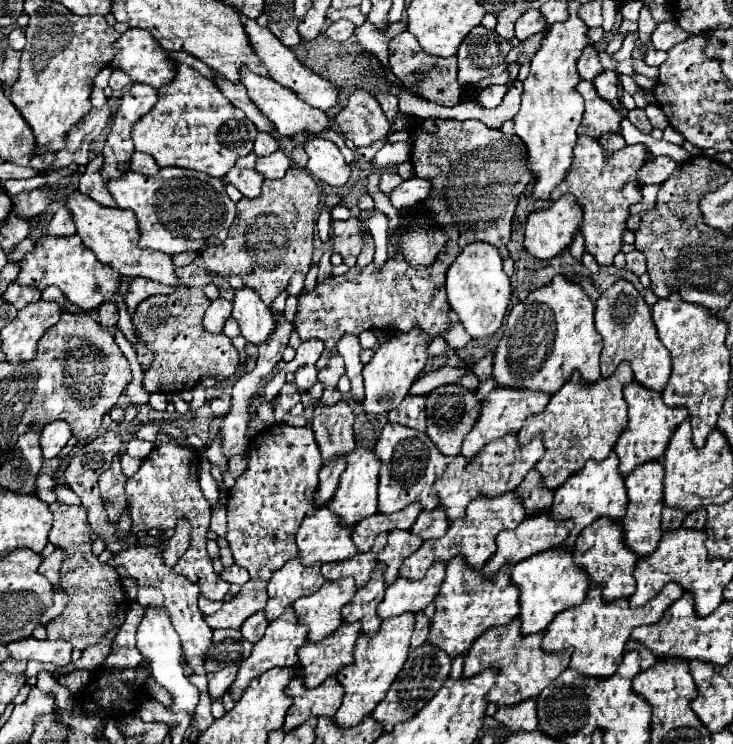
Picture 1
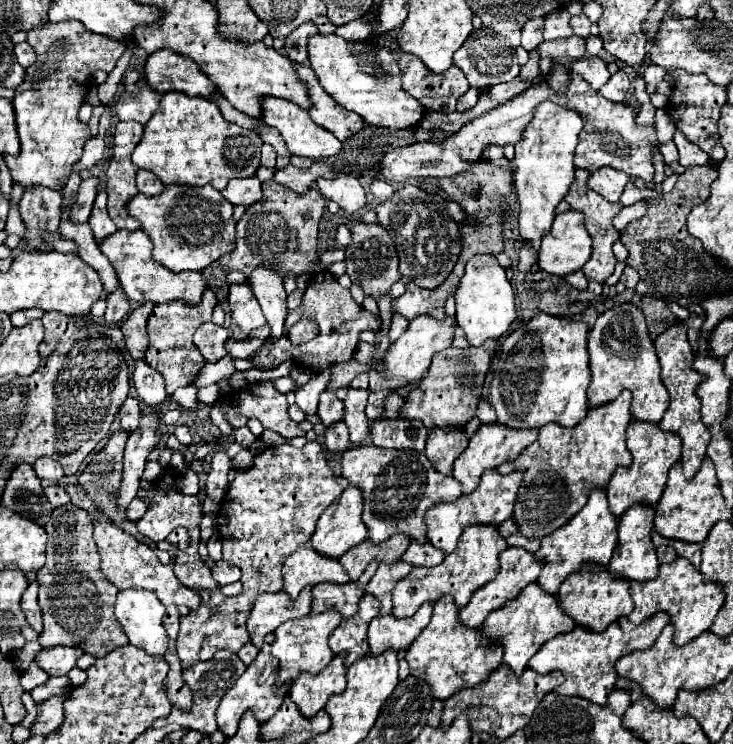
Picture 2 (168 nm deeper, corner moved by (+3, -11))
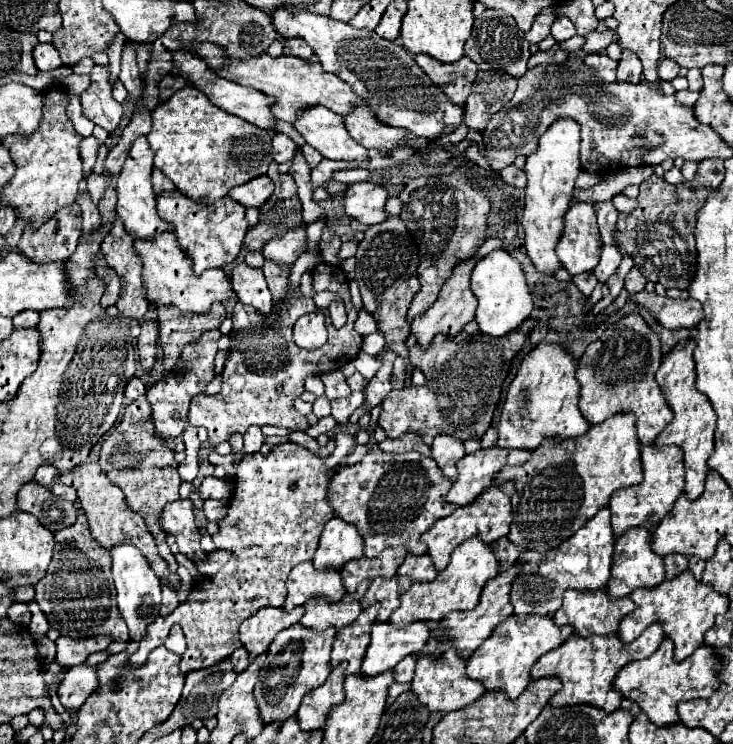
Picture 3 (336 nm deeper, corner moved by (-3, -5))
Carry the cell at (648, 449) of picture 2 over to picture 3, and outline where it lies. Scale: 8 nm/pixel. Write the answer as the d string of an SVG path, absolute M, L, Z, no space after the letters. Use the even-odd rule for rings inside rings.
M642 444L642 470L644 480L636 486L620 488L610 498L610 512L612 512L612 528L614 534L620 536L624 530L632 526L654 528L674 506L676 498L684 490L684 462L680 446L656 446L656 444Z

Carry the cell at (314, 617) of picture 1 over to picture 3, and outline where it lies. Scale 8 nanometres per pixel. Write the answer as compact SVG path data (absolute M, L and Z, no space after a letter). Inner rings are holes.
M294 624L276 634L274 642L268 648L268 658L262 666L260 682L256 684L256 702L260 706L260 714L264 724L284 722L296 714L302 696L308 690L320 686L332 666L330 666L330 648L336 636L336 628L330 626L326 630L312 630L302 624Z

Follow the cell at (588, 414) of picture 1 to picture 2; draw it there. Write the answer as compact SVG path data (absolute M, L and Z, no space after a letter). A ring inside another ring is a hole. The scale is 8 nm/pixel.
M624 390L614 402L592 408L588 416L570 430L554 422L542 426L538 440L528 446L518 460L496 468L502 474L508 474L510 470L520 470L524 474L512 514L522 536L542 540L542 536L558 530L584 508L594 488L608 486L616 468L628 468L632 464L632 456L626 448L626 428L632 420L630 400L630 392Z

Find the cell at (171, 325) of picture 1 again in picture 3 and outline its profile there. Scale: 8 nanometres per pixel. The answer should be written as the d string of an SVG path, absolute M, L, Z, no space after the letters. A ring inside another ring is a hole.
M214 302L204 314L188 314L176 306L158 308L160 326L160 352L166 372L178 370L180 354L188 344L196 344L206 330L218 328L226 318L224 304Z

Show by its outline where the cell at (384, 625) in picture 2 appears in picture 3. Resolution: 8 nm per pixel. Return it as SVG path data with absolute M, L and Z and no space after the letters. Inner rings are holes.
M374 622L372 640L362 662L364 676L376 676L394 668L404 656L416 654L430 638L430 622L410 622L408 626L394 626L392 622Z

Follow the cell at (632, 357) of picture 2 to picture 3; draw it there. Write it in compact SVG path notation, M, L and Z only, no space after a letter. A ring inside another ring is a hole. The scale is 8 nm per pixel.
M626 314L618 322L606 326L600 340L588 344L578 360L576 378L580 378L580 412L590 424L598 424L616 412L632 410L636 414L638 440L652 444L664 426L672 420L672 408L654 378L662 360L660 338L646 324L642 314Z

